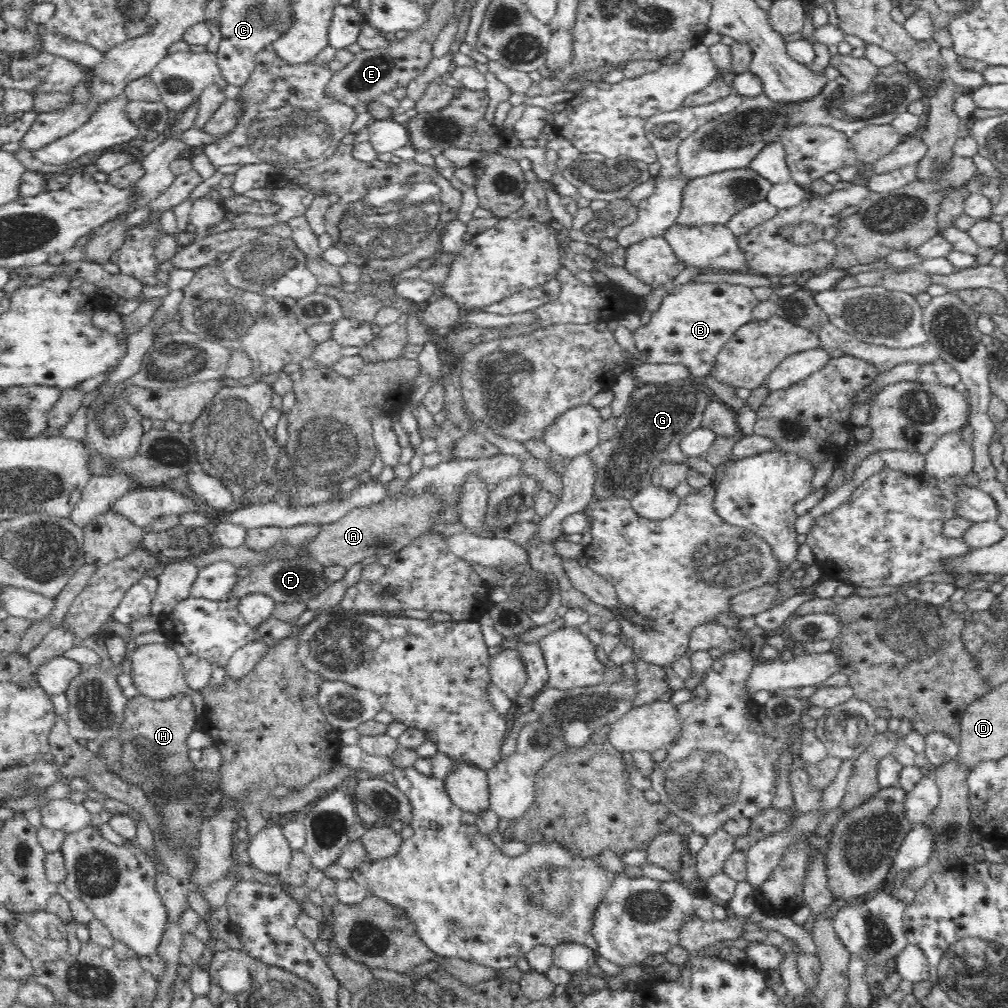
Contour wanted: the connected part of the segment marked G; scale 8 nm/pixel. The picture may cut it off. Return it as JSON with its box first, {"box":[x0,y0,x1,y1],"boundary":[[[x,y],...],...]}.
{"box":[587,377,715,498],"boundary":[[[692,377],[686,380],[677,380],[668,384],[637,385],[631,392],[624,413],[617,419],[616,434],[608,440],[601,441],[587,452],[588,459],[592,461],[593,498],[608,498],[609,495],[616,497],[634,495],[638,489],[651,485],[650,474],[660,464],[668,462],[685,462],[679,444],[686,433],[700,427],[702,411],[708,402],[715,399],[715,394],[708,385],[690,384]]]}

